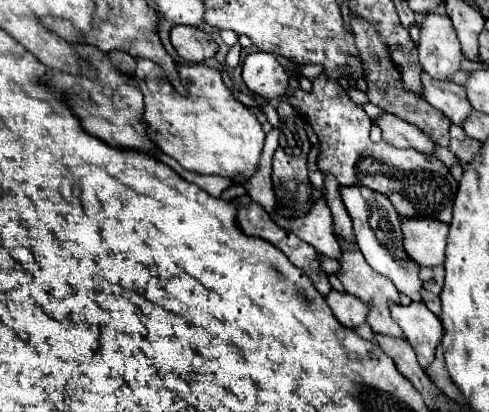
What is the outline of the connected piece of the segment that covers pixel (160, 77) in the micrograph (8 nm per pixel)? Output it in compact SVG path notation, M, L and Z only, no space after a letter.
M144 58L136 60L136 70L130 78L144 94L142 118L148 138L186 170L226 178L244 174L250 178L258 170L258 158L264 142L264 132L256 116L234 98L216 68L208 68L204 64L180 64L178 74L188 92L186 96L178 94L174 86L166 82L166 74L158 64Z

